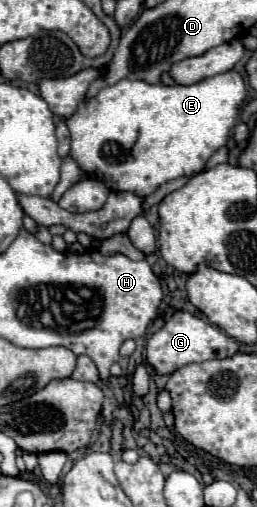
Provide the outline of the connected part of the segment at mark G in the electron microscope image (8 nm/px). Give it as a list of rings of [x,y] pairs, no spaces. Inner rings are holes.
[[[178,311],[172,315],[170,321],[164,323],[164,327],[160,327],[146,345],[146,361],[154,367],[154,371],[158,375],[170,375],[176,369],[190,365],[190,363],[200,363],[200,361],[208,361],[208,359],[224,359],[224,357],[232,357],[236,355],[240,349],[238,341],[228,337],[220,327],[212,325],[206,319],[200,319],[188,311]]]

